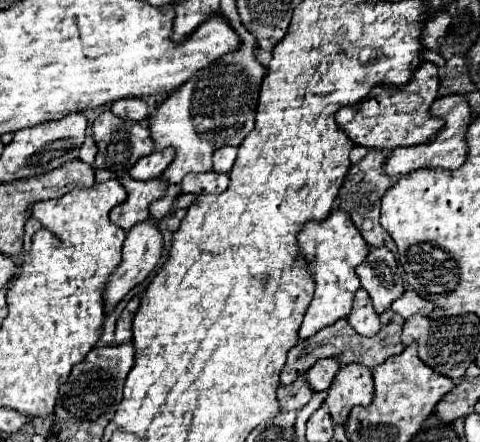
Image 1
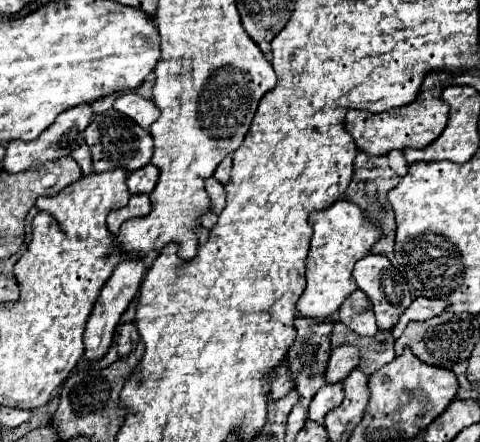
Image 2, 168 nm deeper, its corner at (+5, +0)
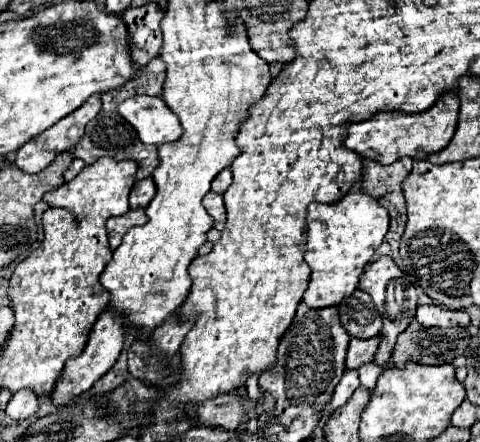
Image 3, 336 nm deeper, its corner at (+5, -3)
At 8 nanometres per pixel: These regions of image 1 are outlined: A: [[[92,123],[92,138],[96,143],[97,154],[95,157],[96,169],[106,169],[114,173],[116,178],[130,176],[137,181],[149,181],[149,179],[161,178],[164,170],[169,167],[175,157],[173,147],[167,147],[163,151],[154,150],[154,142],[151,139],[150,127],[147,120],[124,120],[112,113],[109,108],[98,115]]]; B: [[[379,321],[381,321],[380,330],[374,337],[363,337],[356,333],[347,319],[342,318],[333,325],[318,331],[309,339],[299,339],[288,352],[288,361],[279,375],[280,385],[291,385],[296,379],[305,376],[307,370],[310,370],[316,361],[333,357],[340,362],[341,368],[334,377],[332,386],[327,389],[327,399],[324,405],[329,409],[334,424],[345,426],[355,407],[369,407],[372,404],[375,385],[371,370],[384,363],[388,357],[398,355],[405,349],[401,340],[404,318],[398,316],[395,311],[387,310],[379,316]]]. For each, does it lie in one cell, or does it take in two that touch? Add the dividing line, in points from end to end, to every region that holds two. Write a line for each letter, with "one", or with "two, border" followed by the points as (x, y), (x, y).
A: two, border (154, 150), (148, 155), (143, 156), (128, 171), (129, 175)
B: two, border (341, 366), (349, 362), (358, 362), (370, 370)

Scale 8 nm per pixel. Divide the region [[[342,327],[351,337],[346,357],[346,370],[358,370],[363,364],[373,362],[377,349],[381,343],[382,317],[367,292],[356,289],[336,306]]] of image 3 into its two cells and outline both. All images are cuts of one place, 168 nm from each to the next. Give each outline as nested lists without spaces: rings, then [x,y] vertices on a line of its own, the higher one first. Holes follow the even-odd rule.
[[[356,289],[336,306],[342,327],[353,338],[373,338],[382,329],[382,317],[367,292]]]
[[[380,335],[366,338],[365,340],[351,337],[347,350],[346,370],[358,370],[363,364],[373,362],[380,343]]]

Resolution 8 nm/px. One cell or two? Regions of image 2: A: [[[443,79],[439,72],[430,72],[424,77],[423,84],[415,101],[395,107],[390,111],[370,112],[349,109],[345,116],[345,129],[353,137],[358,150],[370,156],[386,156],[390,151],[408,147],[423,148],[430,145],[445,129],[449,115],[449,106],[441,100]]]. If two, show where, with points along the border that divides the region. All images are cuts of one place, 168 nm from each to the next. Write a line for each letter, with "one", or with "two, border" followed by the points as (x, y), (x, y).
A: one

